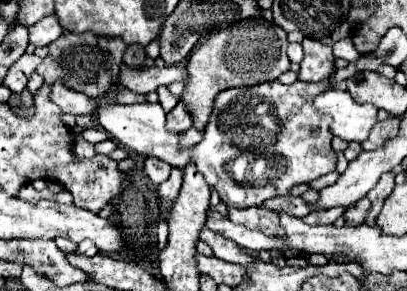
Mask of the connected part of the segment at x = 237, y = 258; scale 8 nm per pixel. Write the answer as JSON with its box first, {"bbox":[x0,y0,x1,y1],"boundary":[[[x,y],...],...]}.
{"bbox":[200,227,254,267],"boundary":[[[206,227],[200,231],[200,239],[206,241],[206,243],[212,247],[212,251],[214,251],[214,255],[216,255],[218,259],[226,259],[226,261],[232,261],[232,263],[240,263],[242,267],[246,267],[246,265],[252,263],[252,259],[254,259],[250,253],[246,253],[244,249],[240,249],[240,247],[234,245],[232,241],[222,239],[216,231],[210,231],[210,229],[206,229]]]}

